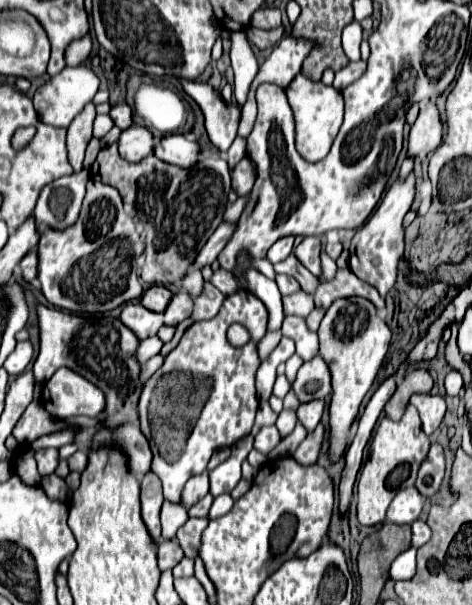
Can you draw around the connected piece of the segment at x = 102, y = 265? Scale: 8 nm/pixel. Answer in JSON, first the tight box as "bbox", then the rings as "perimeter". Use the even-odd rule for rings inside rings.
{"bbox":[38,179,144,315],"perimeter":[[[90,179],[88,193],[84,197],[78,221],[64,231],[46,229],[40,233],[38,281],[46,301],[54,307],[88,315],[88,313],[112,311],[120,307],[122,303],[140,297],[144,289],[140,279],[134,275],[134,269],[130,263],[130,245],[124,233],[128,231],[128,227],[132,229],[136,225],[124,213],[118,191],[110,185]],[[104,227],[110,227],[110,229],[102,233]]]}

